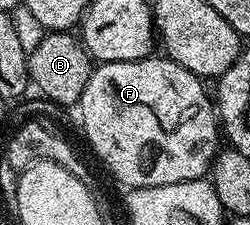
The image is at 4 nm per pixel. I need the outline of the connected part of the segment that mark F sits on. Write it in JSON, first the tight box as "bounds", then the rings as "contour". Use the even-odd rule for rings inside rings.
{"bounds":[78,58,222,189],"contour":[[[156,58],[99,64],[90,81],[86,81],[86,89],[82,89],[78,104],[80,123],[93,153],[124,189],[165,187],[205,178],[218,154],[216,142],[222,139],[218,130],[218,112],[209,88],[208,91],[204,88],[207,87],[205,80],[190,73],[190,69],[182,69],[182,65],[173,59]]]}

